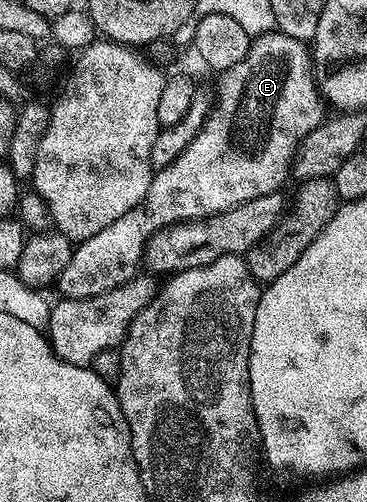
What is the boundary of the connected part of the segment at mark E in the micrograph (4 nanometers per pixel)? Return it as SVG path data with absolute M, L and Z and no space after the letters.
M278 31L264 33L262 37L252 40L249 51L245 55L245 59L241 59L241 63L237 63L234 67L222 70L219 83L219 97L217 93L217 102L214 104L213 110L208 114L206 123L203 124L203 130L193 139L193 143L189 145L177 157L177 159L169 167L158 170L151 178L151 186L145 195L145 199L137 207L133 207L129 211L125 211L125 215L121 215L121 219L117 219L117 223L109 223L109 227L105 227L105 231L97 231L97 235L93 235L89 239L78 242L74 246L71 258L69 259L69 267L65 267L65 271L61 271L57 282L57 288L60 289L62 296L67 299L85 299L86 297L96 297L105 291L113 291L113 287L121 287L125 282L131 281L140 272L143 265L143 250L155 233L160 233L171 225L178 225L184 222L202 221L204 217L212 217L218 213L229 211L233 207L237 207L241 203L245 203L249 199L257 199L261 195L269 195L276 192L280 188L279 184L283 179L287 179L291 159L295 156L297 147L301 143L301 139L305 139L305 135L309 135L309 131L313 131L325 119L324 104L319 96L319 86L315 84L315 75L313 72L313 57L309 52L308 46L304 42L293 39L289 35Z

